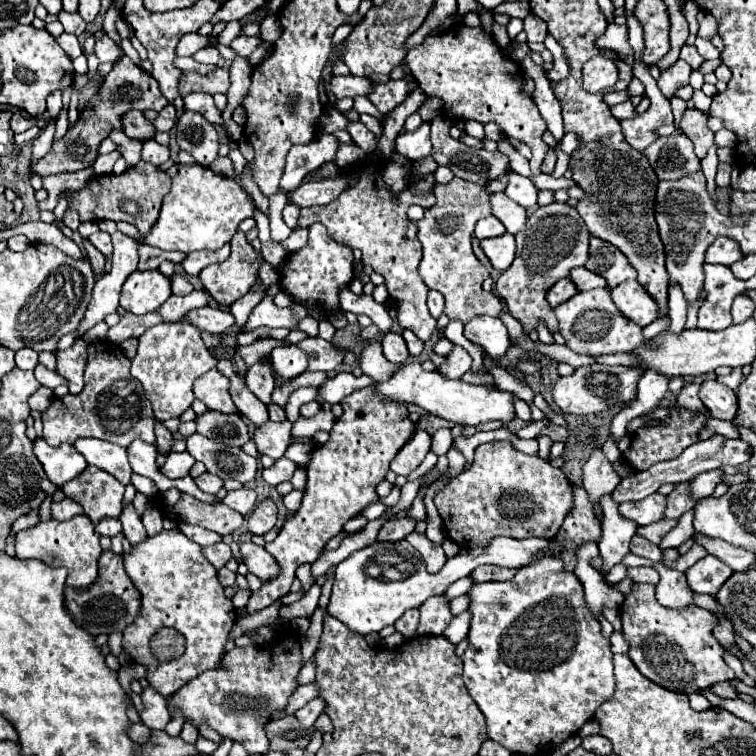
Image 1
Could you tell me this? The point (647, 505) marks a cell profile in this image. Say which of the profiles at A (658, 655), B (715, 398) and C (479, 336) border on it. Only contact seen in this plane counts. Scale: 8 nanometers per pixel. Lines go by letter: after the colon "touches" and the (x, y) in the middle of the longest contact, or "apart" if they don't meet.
A: apart
B: apart
C: apart

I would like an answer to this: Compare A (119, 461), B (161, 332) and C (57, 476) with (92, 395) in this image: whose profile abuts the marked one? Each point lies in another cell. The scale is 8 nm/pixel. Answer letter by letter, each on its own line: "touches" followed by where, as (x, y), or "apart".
A: touches (102, 440)
B: touches (143, 391)
C: touches (58, 445)

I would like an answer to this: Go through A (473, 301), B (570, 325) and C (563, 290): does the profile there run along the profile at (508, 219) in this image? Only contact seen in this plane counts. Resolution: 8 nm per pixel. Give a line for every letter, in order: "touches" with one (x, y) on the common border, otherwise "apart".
A: touches (490, 204)
B: apart
C: apart

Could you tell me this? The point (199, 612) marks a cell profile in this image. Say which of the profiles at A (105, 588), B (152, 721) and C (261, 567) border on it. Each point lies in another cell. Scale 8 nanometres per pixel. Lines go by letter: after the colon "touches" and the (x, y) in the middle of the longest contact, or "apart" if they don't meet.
A: touches (136, 588)
B: touches (157, 691)
C: apart

